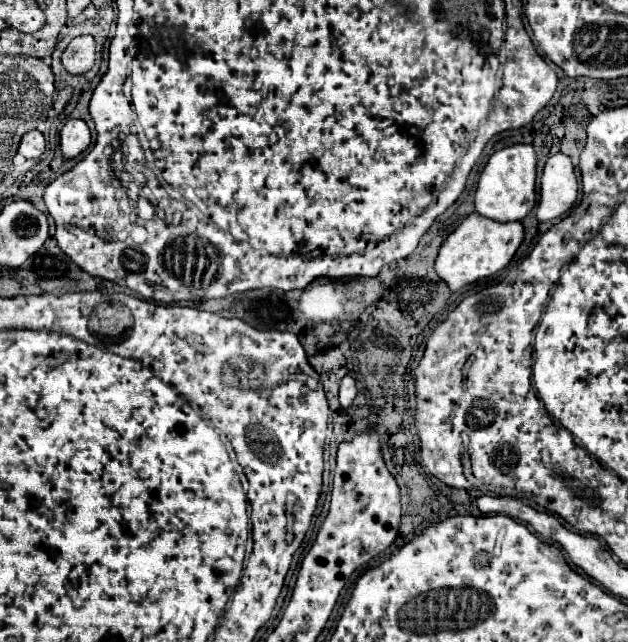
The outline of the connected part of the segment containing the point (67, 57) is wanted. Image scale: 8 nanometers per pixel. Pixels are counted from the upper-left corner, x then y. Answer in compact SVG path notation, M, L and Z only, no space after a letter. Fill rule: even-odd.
M77 36L63 50L61 62L69 74L85 74L95 64L95 40L93 36Z

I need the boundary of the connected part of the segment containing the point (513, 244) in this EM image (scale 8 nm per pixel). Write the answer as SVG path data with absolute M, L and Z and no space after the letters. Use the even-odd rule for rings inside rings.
M473 212L441 244L439 256L435 260L435 272L453 292L457 292L459 288L463 288L471 282L477 282L481 278L487 278L499 270L503 270L511 262L519 244L523 242L523 236L525 236L525 232L523 232L521 222L501 224L501 222L493 222L489 218L481 218L479 214Z

